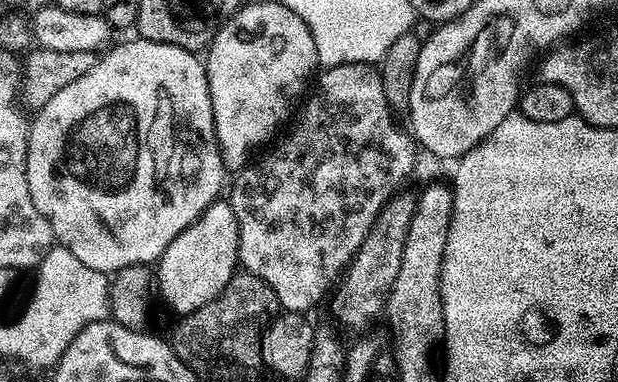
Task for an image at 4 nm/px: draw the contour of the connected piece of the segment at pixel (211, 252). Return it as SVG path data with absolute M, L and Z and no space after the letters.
M228 201L212 202L195 221L189 225L162 252L155 266L155 286L159 298L166 302L177 316L184 316L203 308L233 278L239 270L239 224Z

